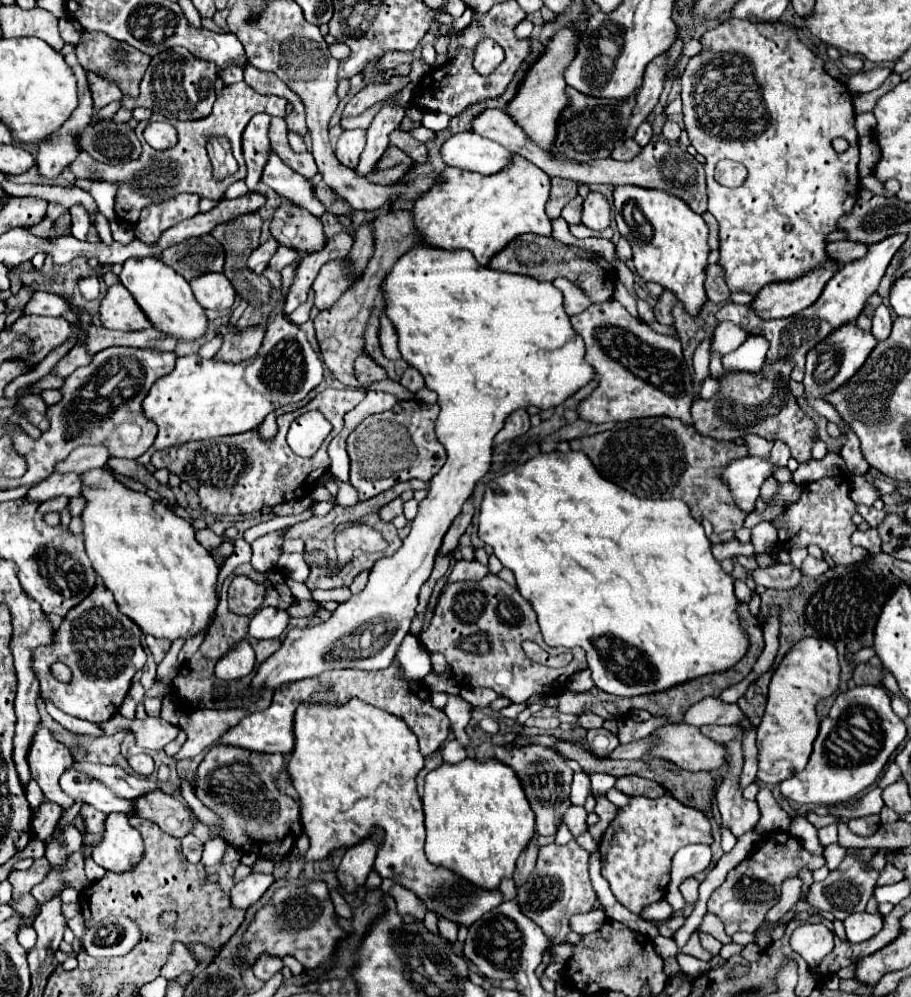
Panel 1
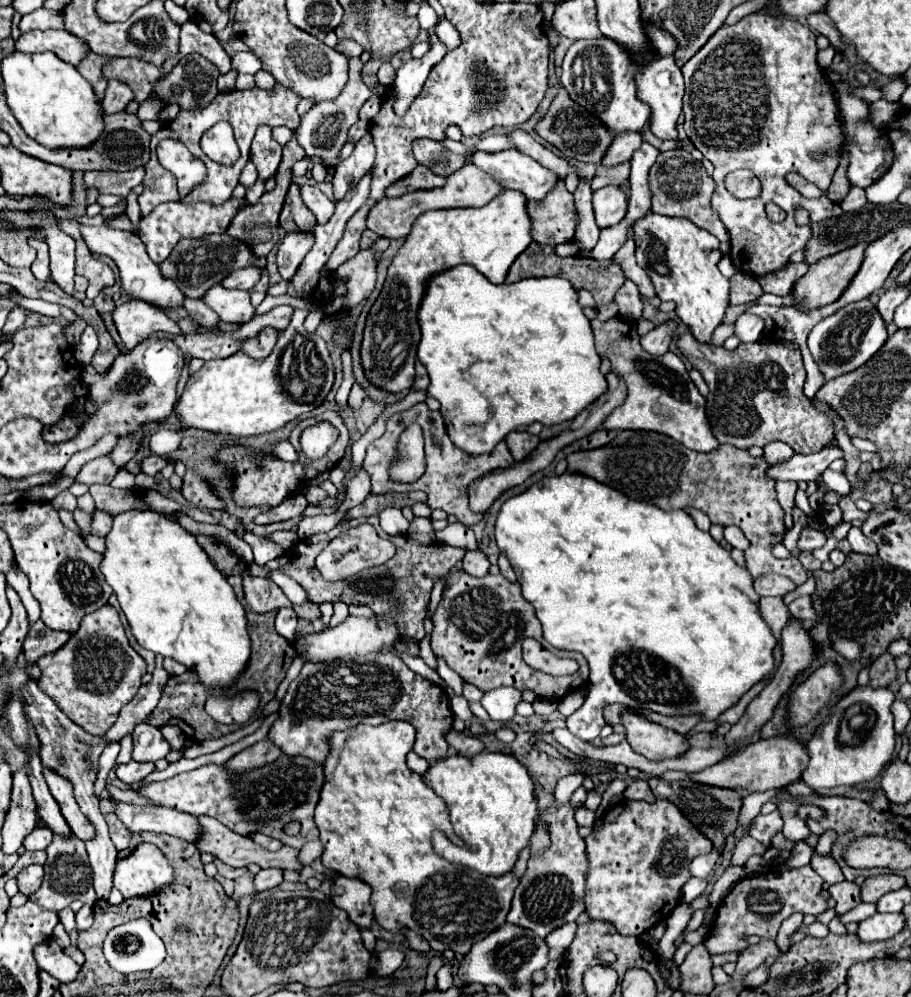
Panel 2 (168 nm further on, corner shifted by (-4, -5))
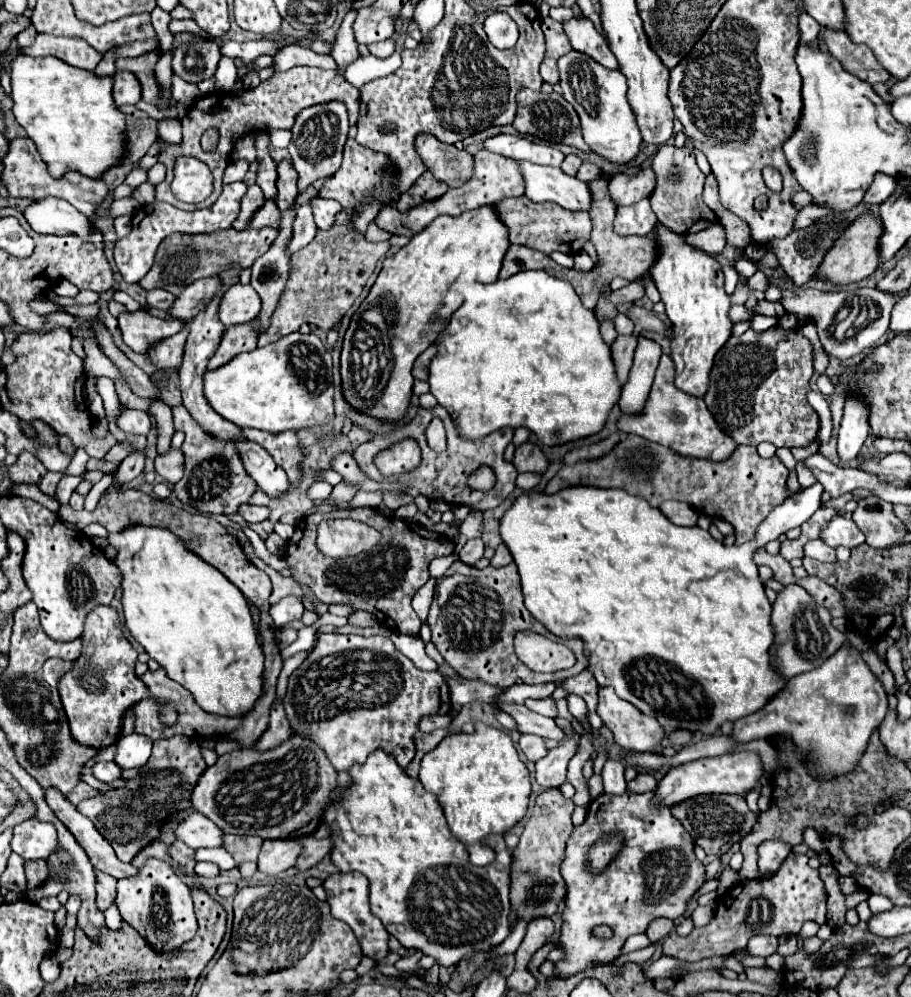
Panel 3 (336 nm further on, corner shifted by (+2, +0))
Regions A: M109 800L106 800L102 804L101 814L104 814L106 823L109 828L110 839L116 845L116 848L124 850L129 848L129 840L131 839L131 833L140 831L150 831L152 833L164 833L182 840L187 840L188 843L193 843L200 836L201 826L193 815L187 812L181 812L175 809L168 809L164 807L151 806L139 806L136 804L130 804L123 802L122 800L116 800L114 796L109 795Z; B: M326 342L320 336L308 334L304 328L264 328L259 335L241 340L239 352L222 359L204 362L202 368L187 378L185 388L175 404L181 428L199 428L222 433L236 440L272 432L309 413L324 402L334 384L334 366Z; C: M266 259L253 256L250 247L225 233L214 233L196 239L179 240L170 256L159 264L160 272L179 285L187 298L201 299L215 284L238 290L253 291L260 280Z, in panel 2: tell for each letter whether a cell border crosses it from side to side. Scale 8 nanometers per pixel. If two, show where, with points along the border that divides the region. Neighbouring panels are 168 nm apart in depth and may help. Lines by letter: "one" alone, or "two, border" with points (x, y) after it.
A: two, border (110, 802), (115, 815), (131, 832)
B: two, border (278, 330), (275, 343), (267, 355), (256, 359), (243, 351), (239, 351)
C: two, border (263, 267), (260, 265), (239, 267), (220, 282)

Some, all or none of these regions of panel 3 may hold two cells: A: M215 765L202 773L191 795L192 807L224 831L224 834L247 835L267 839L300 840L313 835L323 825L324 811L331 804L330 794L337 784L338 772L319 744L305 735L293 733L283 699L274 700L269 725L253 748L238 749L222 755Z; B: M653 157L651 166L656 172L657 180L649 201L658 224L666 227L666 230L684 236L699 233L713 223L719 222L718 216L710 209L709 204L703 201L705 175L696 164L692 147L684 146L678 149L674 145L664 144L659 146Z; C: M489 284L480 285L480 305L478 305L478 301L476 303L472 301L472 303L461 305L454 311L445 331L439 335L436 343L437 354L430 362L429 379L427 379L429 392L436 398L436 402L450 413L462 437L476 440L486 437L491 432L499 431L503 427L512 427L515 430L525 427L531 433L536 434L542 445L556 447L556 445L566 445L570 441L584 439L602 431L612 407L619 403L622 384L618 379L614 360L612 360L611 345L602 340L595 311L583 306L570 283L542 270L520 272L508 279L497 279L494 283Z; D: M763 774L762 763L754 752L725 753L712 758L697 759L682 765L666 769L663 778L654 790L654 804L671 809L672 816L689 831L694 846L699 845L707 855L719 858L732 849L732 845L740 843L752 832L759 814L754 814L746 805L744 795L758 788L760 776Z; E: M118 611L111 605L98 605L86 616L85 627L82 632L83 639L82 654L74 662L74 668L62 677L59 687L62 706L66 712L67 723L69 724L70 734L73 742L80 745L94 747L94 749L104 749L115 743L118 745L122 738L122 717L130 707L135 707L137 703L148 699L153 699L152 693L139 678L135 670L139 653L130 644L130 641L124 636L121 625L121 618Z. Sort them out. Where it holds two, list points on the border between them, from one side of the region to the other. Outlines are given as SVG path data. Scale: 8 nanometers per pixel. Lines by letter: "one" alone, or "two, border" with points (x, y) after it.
A: two, border (293, 734), (278, 746), (265, 750), (252, 748)
B: one
C: one
D: two, border (743, 796), (738, 793), (697, 794), (670, 808)
E: one

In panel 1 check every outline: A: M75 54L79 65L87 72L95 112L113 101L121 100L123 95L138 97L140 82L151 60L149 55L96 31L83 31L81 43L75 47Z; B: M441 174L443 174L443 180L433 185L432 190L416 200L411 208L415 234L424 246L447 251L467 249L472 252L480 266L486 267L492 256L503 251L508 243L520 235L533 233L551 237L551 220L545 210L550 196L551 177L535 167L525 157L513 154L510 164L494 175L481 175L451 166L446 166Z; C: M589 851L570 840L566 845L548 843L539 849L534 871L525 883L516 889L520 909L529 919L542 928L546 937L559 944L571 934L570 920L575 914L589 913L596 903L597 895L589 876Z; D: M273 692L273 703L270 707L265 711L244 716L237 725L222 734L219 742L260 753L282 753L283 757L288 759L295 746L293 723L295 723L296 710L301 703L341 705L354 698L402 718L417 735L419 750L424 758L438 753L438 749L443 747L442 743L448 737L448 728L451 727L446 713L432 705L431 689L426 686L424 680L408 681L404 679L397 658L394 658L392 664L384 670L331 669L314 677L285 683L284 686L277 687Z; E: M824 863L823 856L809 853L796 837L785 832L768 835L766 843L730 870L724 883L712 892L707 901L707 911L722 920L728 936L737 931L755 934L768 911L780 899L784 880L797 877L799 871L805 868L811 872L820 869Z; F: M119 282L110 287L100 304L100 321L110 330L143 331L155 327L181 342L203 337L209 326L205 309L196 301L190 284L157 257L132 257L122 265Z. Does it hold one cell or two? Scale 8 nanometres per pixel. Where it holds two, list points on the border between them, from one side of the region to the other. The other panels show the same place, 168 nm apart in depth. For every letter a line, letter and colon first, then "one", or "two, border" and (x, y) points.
A: two, border (87, 72), (93, 71), (108, 78), (123, 94)
B: one
C: one
D: one
E: one
F: two, border (118, 282), (128, 291), (152, 325)

